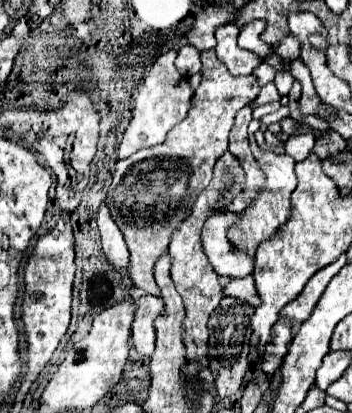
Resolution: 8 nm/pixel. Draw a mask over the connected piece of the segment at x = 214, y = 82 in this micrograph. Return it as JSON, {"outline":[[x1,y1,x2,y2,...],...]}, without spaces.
{"outline":[[212,49,202,51,200,55,202,83,192,97,192,107,186,119,168,133,164,143,140,149,128,159,118,161,114,181,106,195,106,205,130,251,128,277,138,289,150,295,158,295,152,271,156,259,164,249,168,249,174,229,186,219,198,193,210,183,214,163,228,149,228,133,234,125,236,111,254,101,260,91,254,75,230,75]]}

